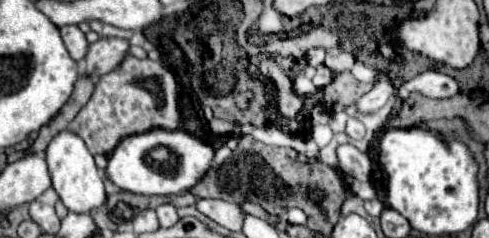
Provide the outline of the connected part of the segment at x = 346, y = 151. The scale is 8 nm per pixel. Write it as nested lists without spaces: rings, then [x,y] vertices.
[[[341,145],[337,149],[337,155],[339,155],[343,171],[347,171],[349,175],[353,175],[359,181],[369,181],[371,179],[373,159],[367,153],[361,153],[353,145]]]

